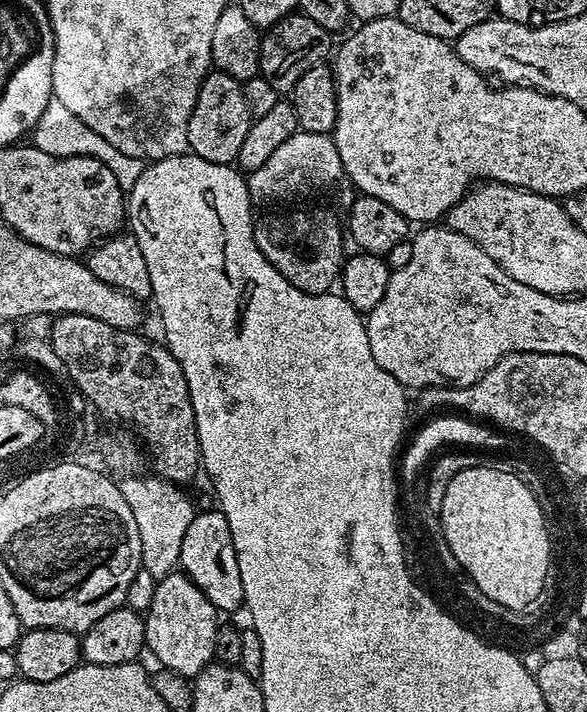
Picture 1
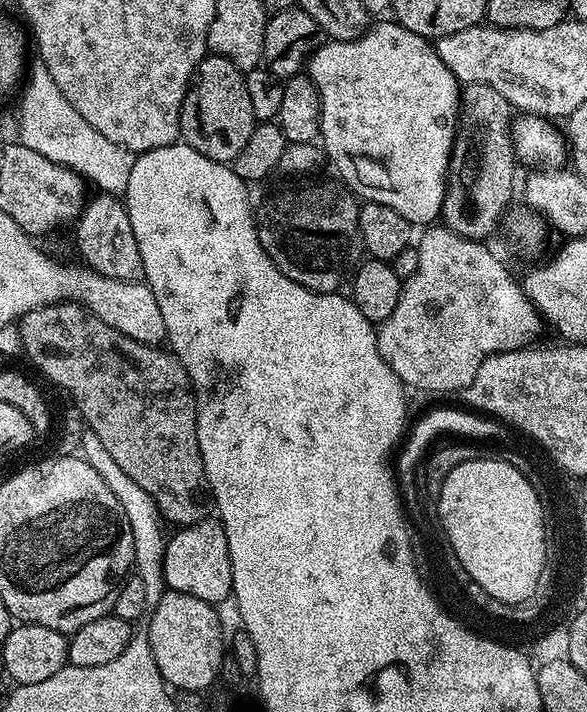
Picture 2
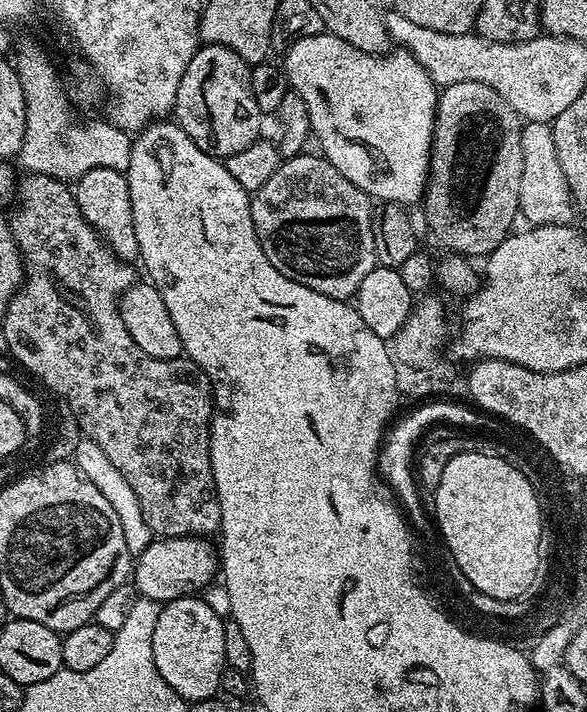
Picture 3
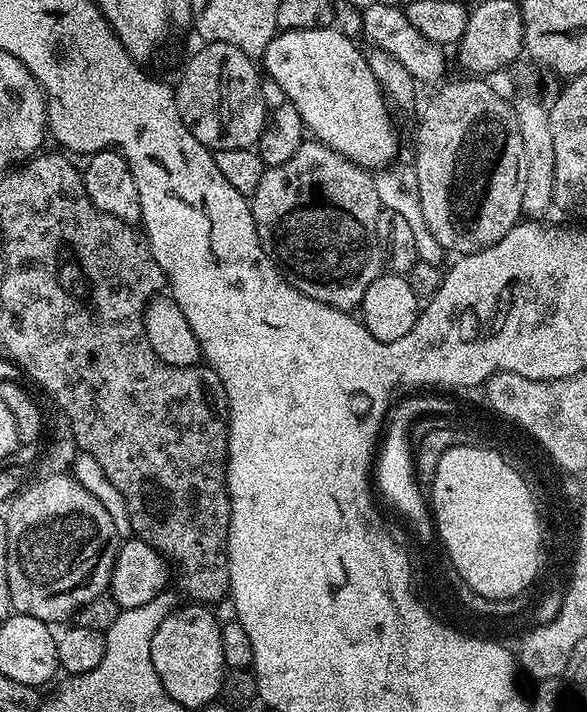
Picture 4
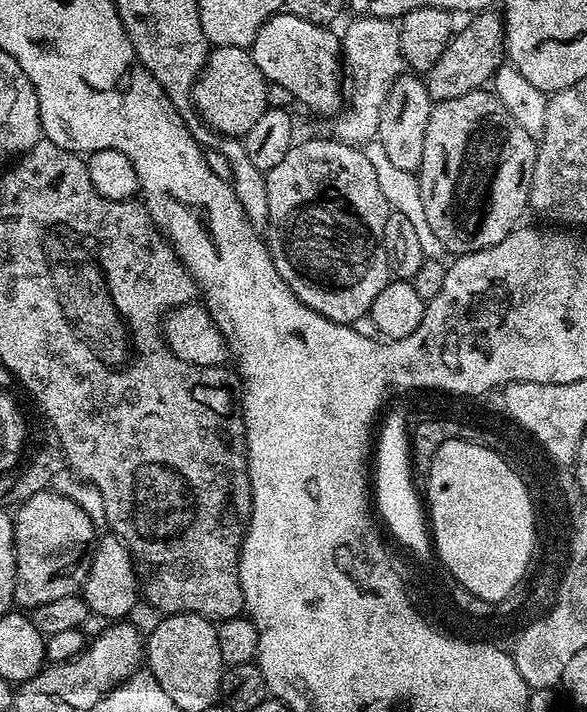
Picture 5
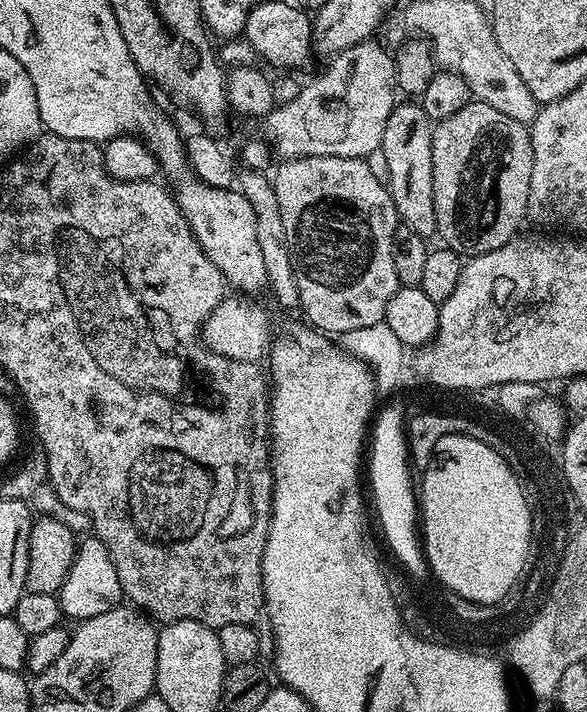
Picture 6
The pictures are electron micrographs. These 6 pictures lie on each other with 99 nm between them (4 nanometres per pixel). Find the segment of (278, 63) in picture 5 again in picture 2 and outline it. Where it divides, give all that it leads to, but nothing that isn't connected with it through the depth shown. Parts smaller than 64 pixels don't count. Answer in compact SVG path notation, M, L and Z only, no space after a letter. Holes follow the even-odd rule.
M395 22L373 23L357 40L329 39L321 43L307 57L306 75L320 97L322 152L332 159L339 179L361 201L390 206L390 210L398 210L414 226L437 219L444 204L448 159L462 107L462 88L436 57L429 41Z

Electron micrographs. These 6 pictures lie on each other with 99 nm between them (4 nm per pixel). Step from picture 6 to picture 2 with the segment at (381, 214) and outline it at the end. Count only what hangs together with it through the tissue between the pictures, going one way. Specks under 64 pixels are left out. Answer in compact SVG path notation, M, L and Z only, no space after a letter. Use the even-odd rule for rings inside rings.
M304 184L301 188L290 189L289 192L276 192L269 200L258 204L254 212L256 233L258 242L262 242L262 250L266 250L274 266L278 266L278 270L282 270L286 278L312 292L336 292L340 280L347 281L365 255L360 233L360 204L347 187L336 184Z

